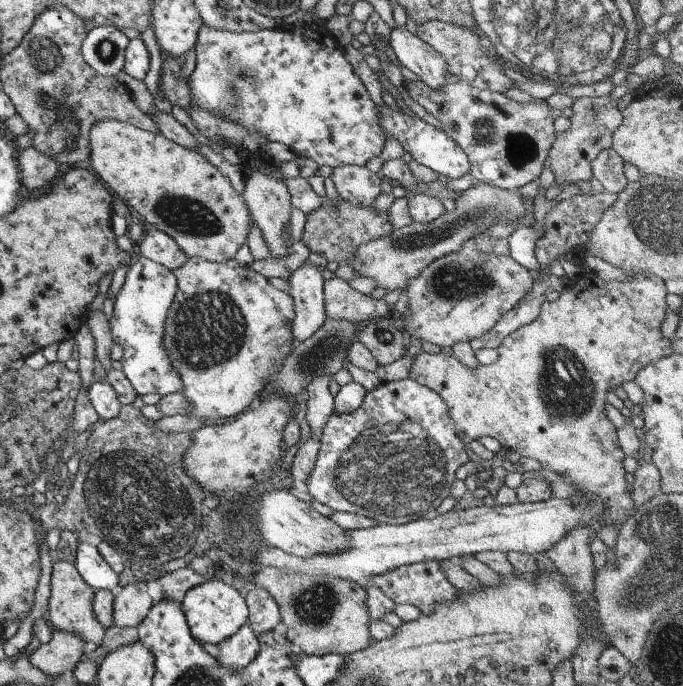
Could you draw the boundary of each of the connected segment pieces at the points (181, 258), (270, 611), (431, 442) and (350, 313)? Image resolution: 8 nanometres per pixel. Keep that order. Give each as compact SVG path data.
M154 226L147 228L135 244L135 251L151 262L159 263L170 271L183 266L186 256L177 248L177 244Z
M256 586L244 596L248 610L246 622L258 636L263 632L270 632L279 624L280 614L275 601L265 590Z
M407 377L398 381L381 382L375 390L365 393L361 404L353 412L348 412L347 414L333 413L325 420L325 426L321 430L315 468L309 472L307 480L302 485L304 485L303 489L309 493L312 500L317 500L319 504L329 506L331 510L363 515L376 521L379 525L402 525L417 519L429 518L429 516L433 516L433 512L437 514L435 511L437 506L441 504L443 499L449 496L449 488L455 480L455 470L459 466L467 465L467 461L468 458L464 450L464 444L459 440L459 436L455 434L453 420L449 418L445 402L439 398L437 392L433 392L427 386L417 384L417 382Z
M339 277L324 280L322 290L326 318L361 325L373 319L390 317L388 306L381 298L361 294Z

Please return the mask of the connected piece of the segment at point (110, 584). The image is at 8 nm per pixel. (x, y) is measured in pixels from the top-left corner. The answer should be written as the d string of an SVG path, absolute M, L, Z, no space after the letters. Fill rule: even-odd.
M77 540L73 566L79 576L94 590L116 591L118 574L103 560L98 550L90 544Z

